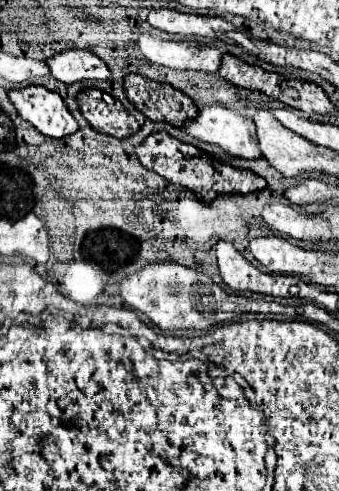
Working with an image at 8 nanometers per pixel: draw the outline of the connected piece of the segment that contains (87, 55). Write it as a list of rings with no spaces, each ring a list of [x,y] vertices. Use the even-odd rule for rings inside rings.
[[[77,49],[63,51],[47,59],[47,65],[51,69],[51,75],[67,85],[77,81],[87,81],[87,79],[99,79],[99,81],[113,79],[107,65],[91,51],[77,51]]]

